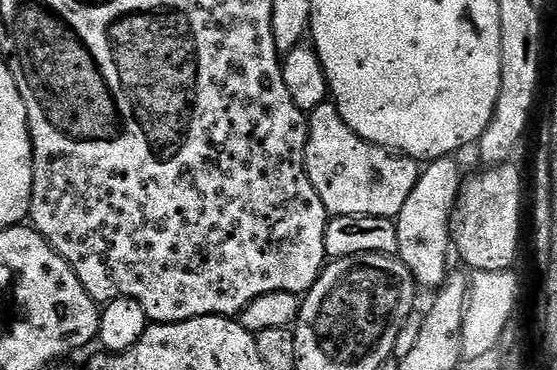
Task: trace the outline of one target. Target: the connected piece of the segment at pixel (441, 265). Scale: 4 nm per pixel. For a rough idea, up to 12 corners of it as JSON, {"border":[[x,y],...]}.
{"border":[[453,156],[419,172],[396,218],[397,256],[423,290],[452,272],[464,172]]}

